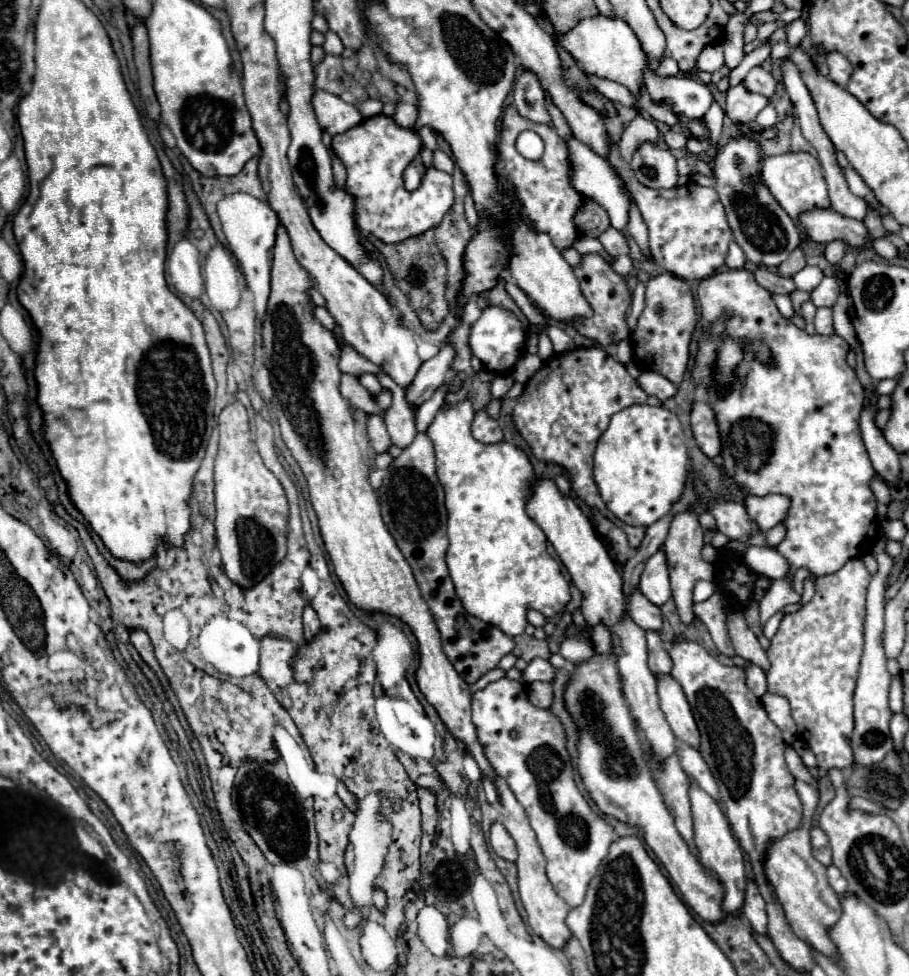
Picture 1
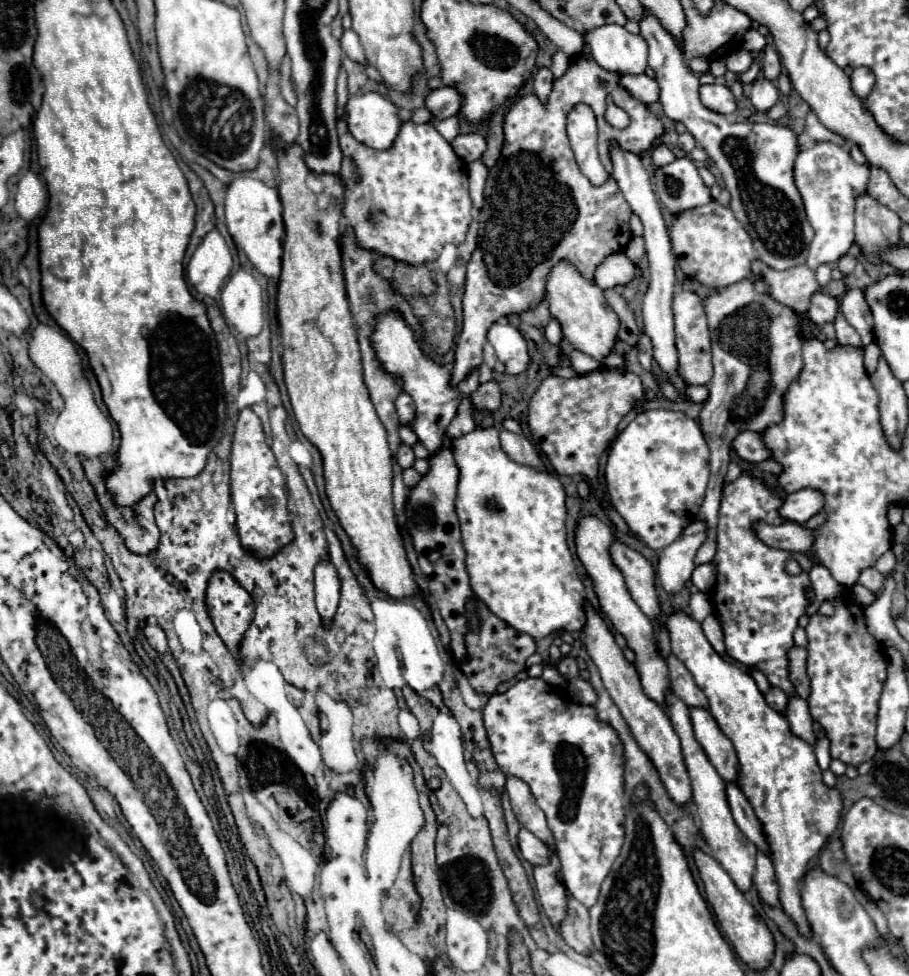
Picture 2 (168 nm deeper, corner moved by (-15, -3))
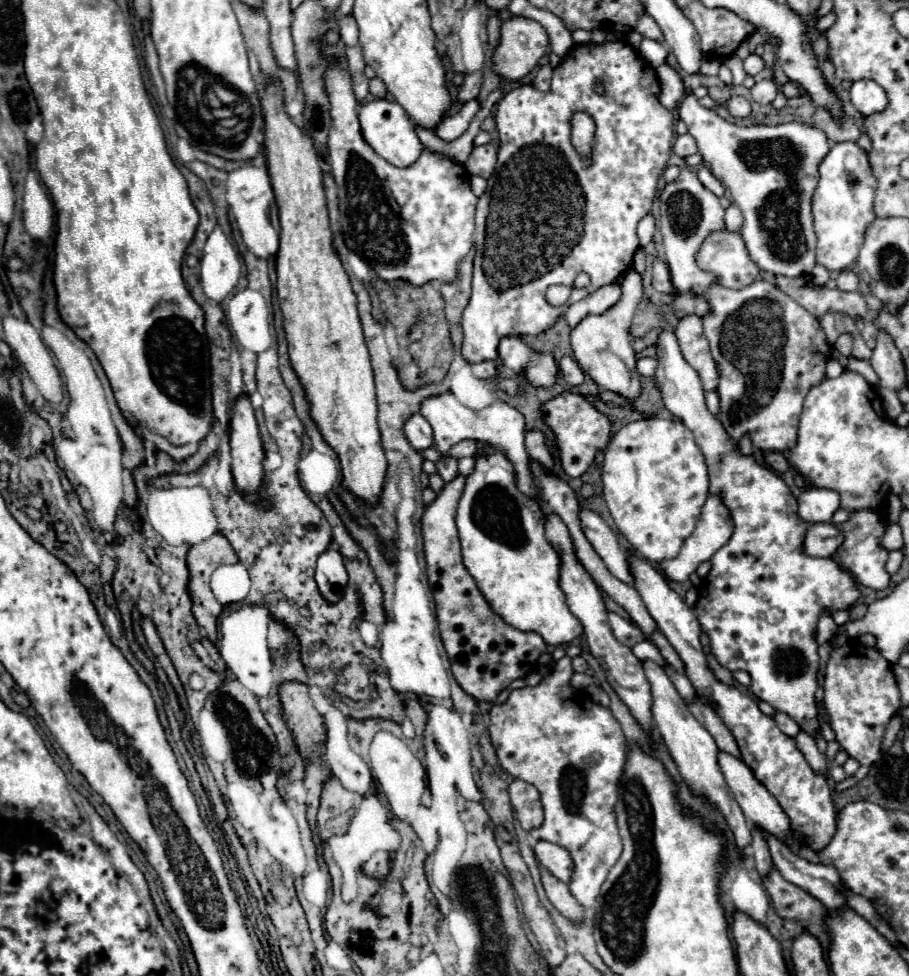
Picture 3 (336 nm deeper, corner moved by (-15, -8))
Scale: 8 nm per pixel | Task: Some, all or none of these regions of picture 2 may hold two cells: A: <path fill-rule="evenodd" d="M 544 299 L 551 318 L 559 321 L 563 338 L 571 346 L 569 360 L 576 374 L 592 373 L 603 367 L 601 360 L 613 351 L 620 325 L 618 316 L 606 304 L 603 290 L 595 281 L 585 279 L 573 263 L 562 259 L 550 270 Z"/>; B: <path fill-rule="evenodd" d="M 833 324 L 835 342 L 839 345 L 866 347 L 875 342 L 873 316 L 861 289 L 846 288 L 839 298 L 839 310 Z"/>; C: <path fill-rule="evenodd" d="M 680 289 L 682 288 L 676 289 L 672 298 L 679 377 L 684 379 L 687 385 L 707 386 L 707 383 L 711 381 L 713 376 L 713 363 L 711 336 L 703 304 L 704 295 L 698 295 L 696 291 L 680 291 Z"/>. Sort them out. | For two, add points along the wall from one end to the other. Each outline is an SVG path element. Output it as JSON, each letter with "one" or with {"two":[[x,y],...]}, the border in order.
{"A":{"two":[[571,348],[577,348],[600,361]]},"B":{"two":[[839,309],[843,317],[859,335],[863,346]]},"C":"one"}

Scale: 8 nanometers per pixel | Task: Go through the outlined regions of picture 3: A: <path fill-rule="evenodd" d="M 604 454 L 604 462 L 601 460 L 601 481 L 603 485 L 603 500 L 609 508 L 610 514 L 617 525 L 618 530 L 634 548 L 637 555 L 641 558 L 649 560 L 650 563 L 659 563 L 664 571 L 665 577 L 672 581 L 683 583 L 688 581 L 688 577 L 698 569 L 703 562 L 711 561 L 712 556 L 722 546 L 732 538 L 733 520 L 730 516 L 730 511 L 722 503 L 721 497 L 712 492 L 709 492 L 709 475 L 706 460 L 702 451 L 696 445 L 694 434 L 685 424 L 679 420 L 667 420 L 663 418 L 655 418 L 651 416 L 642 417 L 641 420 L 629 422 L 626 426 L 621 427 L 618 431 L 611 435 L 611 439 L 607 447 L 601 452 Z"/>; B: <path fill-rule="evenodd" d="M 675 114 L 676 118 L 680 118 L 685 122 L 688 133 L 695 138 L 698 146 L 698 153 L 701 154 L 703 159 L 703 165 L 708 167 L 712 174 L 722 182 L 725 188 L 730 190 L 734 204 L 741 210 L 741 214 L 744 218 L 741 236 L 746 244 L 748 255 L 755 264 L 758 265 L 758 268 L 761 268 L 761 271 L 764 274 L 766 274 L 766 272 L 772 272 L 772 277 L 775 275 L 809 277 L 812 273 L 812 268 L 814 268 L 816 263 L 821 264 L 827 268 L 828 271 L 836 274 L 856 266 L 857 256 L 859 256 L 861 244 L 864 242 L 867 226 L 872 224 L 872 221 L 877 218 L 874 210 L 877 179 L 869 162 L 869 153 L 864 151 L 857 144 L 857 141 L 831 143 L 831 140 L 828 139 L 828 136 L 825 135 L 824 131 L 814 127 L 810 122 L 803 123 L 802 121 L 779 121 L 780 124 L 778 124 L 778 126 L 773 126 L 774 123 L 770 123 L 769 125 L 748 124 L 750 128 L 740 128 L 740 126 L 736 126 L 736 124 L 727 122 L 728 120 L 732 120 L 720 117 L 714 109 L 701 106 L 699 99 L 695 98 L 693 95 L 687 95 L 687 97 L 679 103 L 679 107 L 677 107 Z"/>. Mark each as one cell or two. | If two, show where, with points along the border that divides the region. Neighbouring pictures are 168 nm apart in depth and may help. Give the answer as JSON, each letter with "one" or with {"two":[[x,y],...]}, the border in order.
{"A":{"two":[[709,492],[694,528],[681,545],[677,554],[660,564]]},"B":{"two":[[833,143],[820,161],[818,179],[812,193],[811,213],[816,236],[816,262]]}}

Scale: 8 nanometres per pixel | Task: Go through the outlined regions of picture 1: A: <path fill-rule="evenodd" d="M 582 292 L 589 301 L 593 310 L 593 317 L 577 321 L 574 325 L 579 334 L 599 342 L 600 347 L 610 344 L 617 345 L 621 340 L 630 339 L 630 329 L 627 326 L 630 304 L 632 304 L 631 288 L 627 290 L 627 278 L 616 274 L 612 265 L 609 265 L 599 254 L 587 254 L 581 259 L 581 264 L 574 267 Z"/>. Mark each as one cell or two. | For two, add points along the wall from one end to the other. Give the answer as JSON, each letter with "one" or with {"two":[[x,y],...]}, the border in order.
{"A":"one"}

